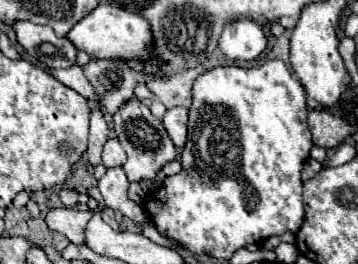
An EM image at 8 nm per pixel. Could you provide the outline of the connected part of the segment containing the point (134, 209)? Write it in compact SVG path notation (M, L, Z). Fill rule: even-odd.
M121 167L107 169L107 173L99 179L97 187L99 187L99 191L103 191L103 199L109 209L125 213L125 217L133 219L135 223L145 223L149 219L147 209L141 203L135 203L127 197L129 181Z

